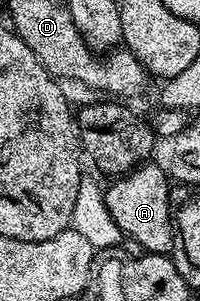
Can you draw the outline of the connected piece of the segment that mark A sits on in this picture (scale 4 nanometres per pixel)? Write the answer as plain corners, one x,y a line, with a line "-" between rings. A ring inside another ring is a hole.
144,162
105,189
106,205
113,220
126,236
136,238
151,255
169,255
176,243
174,214
170,212
169,175
155,162

